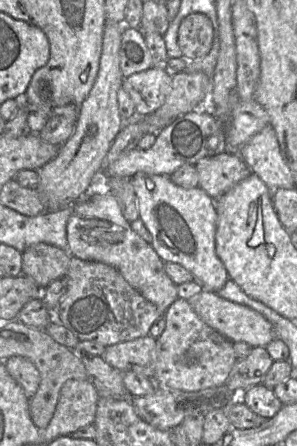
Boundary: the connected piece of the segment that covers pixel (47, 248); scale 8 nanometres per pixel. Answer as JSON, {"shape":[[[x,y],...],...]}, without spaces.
{"shape":[[[37,243],[22,252],[22,274],[45,289],[51,282],[66,276],[71,254],[47,243]]]}

